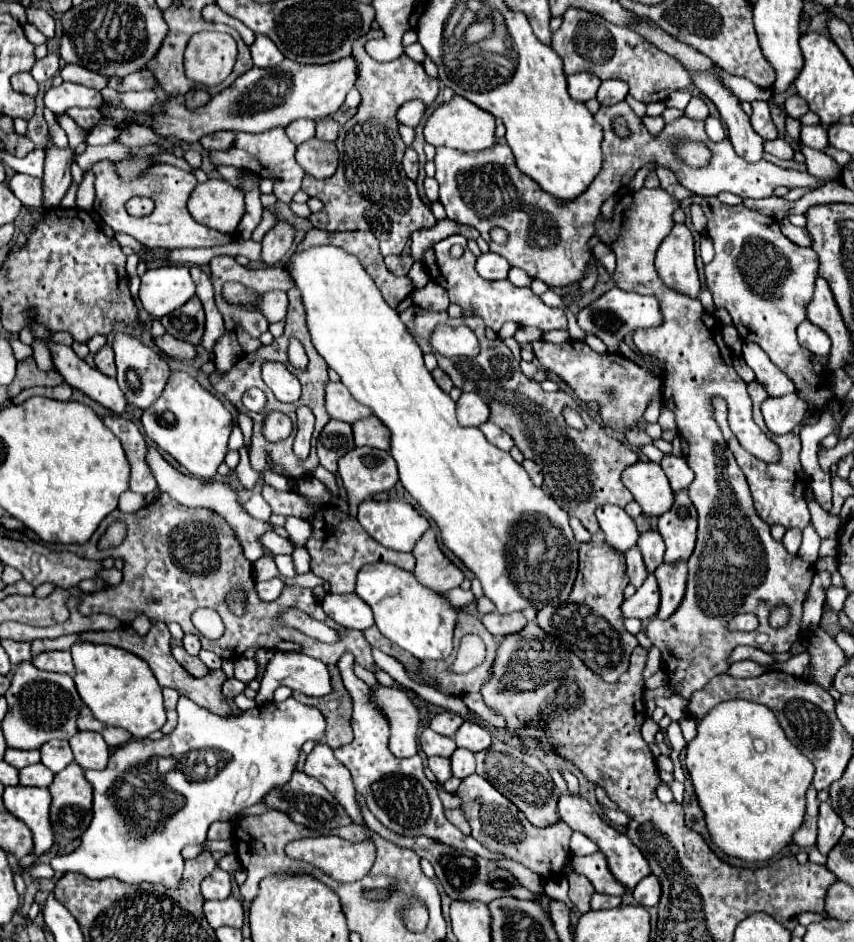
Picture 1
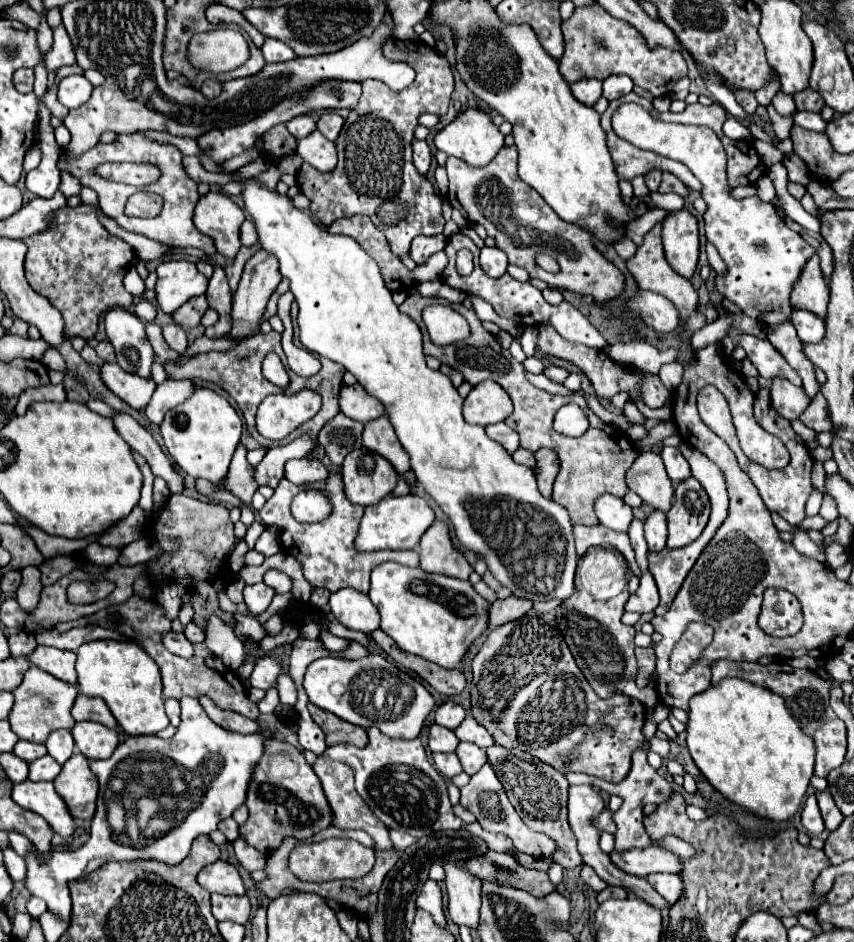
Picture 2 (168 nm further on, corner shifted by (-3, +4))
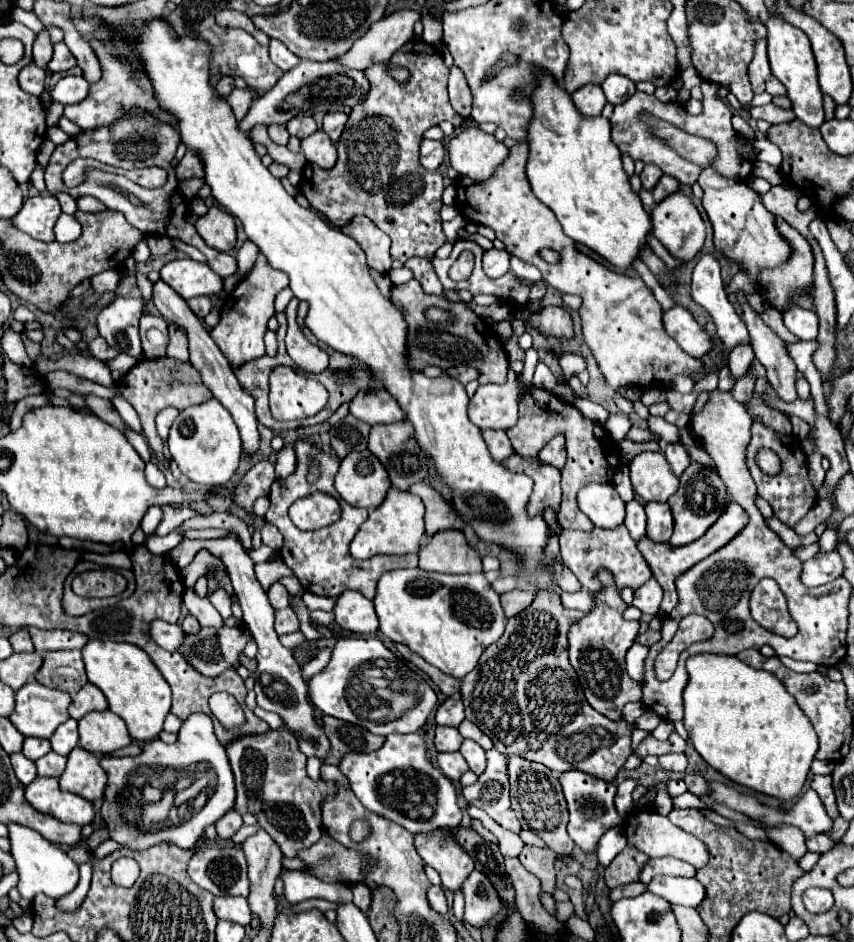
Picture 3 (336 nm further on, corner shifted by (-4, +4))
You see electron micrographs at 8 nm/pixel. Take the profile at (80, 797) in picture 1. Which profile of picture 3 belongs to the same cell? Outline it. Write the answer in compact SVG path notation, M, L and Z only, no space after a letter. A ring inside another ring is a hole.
M76 746L68 754L66 770L60 776L60 788L94 802L104 796L106 780L108 776L100 766L100 758L82 746Z

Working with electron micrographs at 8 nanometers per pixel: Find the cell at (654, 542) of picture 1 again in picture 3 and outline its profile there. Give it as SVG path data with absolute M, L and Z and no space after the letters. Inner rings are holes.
M646 502L648 530L646 534L656 538L656 542L668 542L674 528L674 518L668 502Z

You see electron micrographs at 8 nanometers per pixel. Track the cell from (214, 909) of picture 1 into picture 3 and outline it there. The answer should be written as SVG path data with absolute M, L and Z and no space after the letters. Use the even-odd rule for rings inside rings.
M220 896L214 900L214 914L220 920L232 920L236 924L250 924L252 912L248 900L242 896Z

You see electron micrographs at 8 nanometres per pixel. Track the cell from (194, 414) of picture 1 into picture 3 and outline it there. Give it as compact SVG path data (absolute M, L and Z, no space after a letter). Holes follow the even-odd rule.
M208 400L204 404L190 406L182 410L174 420L168 436L168 448L172 460L178 464L182 474L186 474L192 482L212 488L226 484L238 468L242 450L240 450L240 434L228 410L216 400Z

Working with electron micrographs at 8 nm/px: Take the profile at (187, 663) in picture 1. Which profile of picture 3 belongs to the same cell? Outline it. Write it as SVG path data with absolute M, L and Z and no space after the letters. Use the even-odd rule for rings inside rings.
M154 620L150 624L150 636L164 650L178 650L180 638L184 636L184 632L176 624L168 624L164 620Z

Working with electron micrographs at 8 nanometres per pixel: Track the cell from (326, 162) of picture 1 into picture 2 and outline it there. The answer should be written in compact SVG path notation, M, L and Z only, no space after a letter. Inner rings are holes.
M311 132L307 138L297 140L297 154L303 162L311 164L319 172L331 172L337 164L337 148L321 132Z

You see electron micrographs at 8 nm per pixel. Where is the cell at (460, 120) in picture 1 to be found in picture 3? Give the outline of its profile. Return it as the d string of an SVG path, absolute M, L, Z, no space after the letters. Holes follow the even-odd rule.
M476 126L462 130L448 142L450 166L474 182L484 182L494 176L496 168L508 158L508 148L494 136Z

